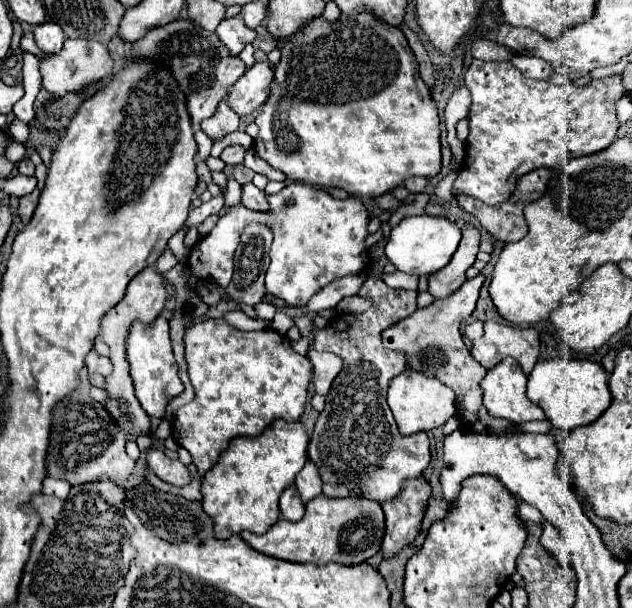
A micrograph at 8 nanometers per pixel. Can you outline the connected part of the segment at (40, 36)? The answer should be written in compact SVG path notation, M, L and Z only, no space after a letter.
M45 21L45 23L37 25L33 31L33 37L35 37L37 47L43 53L57 53L65 41L65 35L55 21Z

